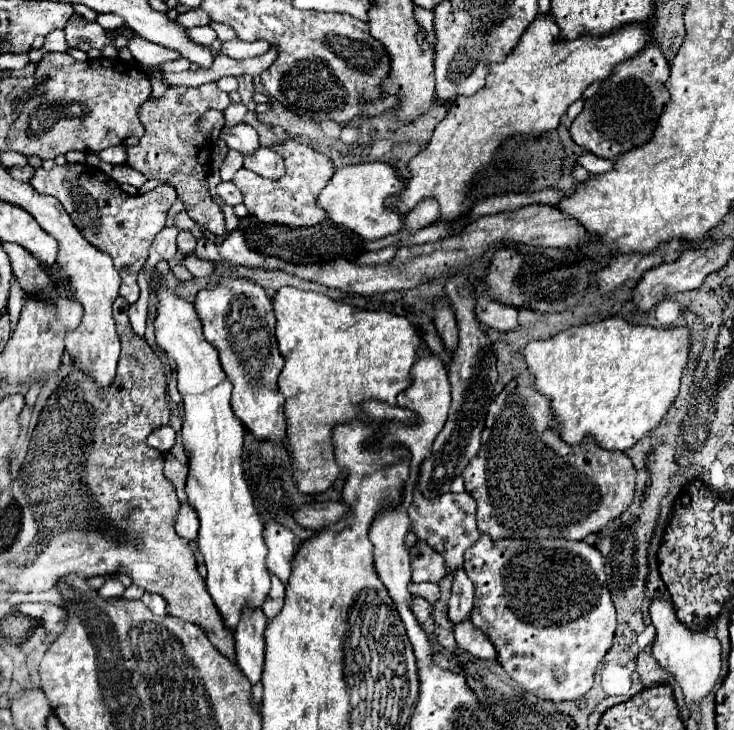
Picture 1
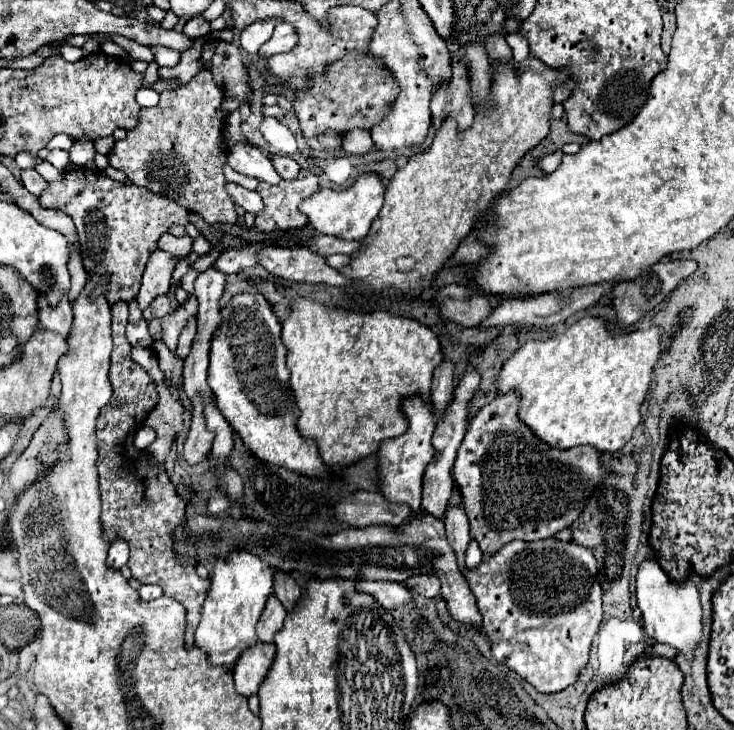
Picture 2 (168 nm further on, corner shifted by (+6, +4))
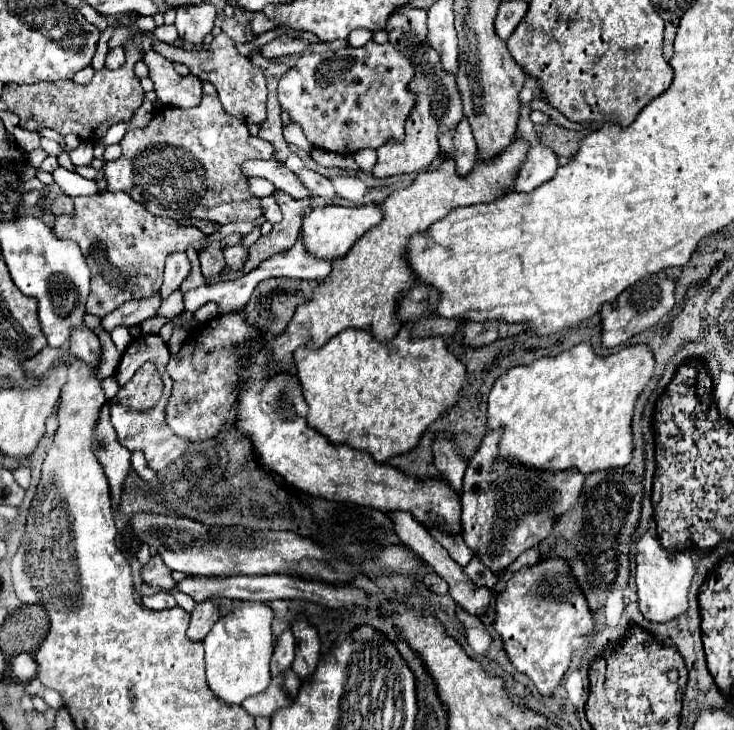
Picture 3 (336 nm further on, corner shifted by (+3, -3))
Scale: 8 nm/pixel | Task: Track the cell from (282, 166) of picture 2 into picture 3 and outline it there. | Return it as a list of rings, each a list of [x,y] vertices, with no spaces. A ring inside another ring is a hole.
[[[301,169],[297,173],[297,177],[301,179],[301,183],[313,193],[313,195],[321,195],[325,199],[333,199],[335,197],[335,189],[333,185],[329,183],[327,177],[315,173],[315,171],[309,171],[309,169]]]

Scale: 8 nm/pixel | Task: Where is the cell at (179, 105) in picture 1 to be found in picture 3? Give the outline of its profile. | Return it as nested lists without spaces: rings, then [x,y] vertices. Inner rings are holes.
[[[209,81],[203,83],[203,97],[199,105],[191,109],[161,107],[147,127],[129,129],[119,145],[123,147],[123,155],[117,161],[107,161],[103,167],[107,189],[129,193],[133,201],[141,203],[153,215],[173,219],[209,219],[219,225],[255,221],[261,215],[259,199],[249,195],[249,189],[245,187],[247,177],[241,175],[239,165],[247,159],[271,159],[273,147],[259,137],[253,139],[245,123],[233,119],[229,113],[223,111],[217,99],[217,91]]]

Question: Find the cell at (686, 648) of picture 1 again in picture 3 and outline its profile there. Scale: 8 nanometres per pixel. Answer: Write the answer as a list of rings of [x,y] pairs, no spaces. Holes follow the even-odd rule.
[[[647,531],[637,541],[635,563],[637,563],[635,577],[637,577],[639,609],[645,619],[649,619],[651,623],[667,623],[689,611],[689,587],[695,575],[695,563],[689,551],[671,553],[661,547],[653,531]]]

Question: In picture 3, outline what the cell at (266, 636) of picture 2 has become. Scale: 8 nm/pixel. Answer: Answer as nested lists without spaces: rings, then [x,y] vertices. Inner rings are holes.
[[[285,629],[275,641],[275,653],[271,659],[271,673],[277,675],[283,669],[291,667],[293,657],[295,657],[295,639],[293,639],[291,629]]]

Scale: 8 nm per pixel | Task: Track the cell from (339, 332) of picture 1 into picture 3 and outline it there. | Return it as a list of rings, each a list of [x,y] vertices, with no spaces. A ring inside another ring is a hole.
[[[403,325],[399,329],[399,333],[389,341],[389,343],[381,343],[377,341],[369,331],[365,329],[345,329],[341,333],[337,333],[335,337],[331,337],[323,347],[319,349],[297,349],[295,351],[295,369],[297,369],[297,377],[299,377],[299,383],[301,383],[301,389],[303,389],[303,397],[309,405],[309,413],[307,413],[307,425],[313,427],[315,431],[319,431],[321,435],[325,435],[329,439],[329,443],[337,443],[337,445],[347,445],[355,451],[365,451],[369,453],[375,461],[379,463],[385,463],[389,457],[395,457],[395,455],[401,455],[409,449],[413,449],[419,441],[419,437],[423,435],[423,431],[437,419],[441,417],[459,397],[459,391],[461,391],[461,385],[465,383],[467,379],[467,373],[465,373],[465,365],[453,355],[447,351],[447,345],[443,341],[443,337],[437,337],[437,335],[431,335],[431,337],[413,337],[411,335],[411,325]]]

